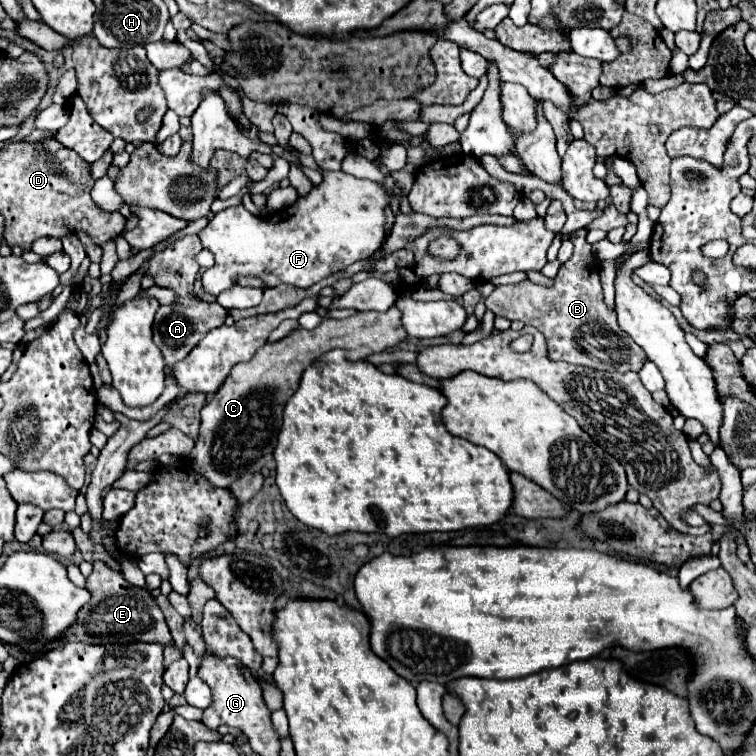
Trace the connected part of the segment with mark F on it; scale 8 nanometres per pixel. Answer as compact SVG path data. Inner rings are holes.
M320 170L324 176L324 182L310 190L308 196L302 196L296 200L294 206L288 206L284 210L278 210L270 216L254 216L250 214L242 204L226 208L218 212L208 226L198 234L202 240L202 246L210 250L216 258L216 266L206 270L202 274L202 286L206 294L218 296L220 292L228 290L236 284L236 276L260 276L268 288L274 288L278 284L290 284L298 288L308 288L322 278L340 272L348 268L350 264L370 258L384 242L384 208L390 204L390 198L382 184L372 180L360 180L354 176L338 172L326 172Z

